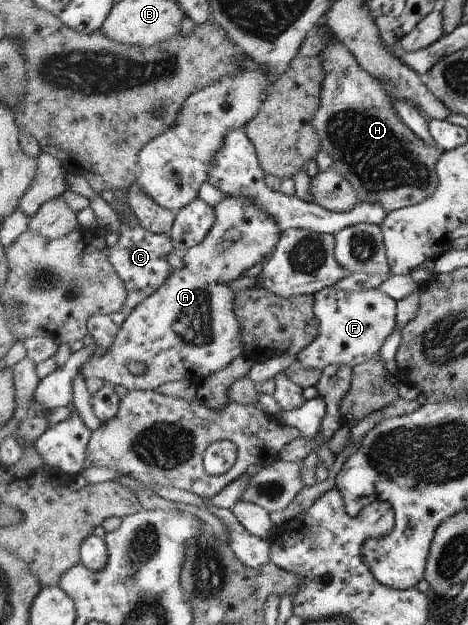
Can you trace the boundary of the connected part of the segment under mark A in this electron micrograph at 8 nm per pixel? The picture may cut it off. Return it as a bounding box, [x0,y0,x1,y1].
[82,195,282,391]

